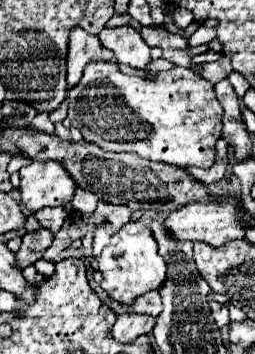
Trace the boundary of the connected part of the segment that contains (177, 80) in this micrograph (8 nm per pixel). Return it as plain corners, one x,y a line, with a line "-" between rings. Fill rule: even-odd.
99,62
89,64
85,68
83,80
79,86
67,92
69,104
69,120
75,128
83,132
87,142
99,144
111,152
133,152
147,160
157,160
173,166
197,166
197,168
211,168
215,162
215,144
221,138
223,130
223,108
215,98
213,84
191,68
175,66
169,72
159,72
155,80
147,80
141,76
125,76
119,72
117,64
113,62

